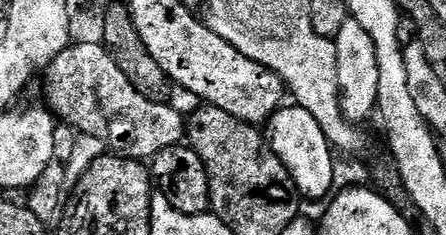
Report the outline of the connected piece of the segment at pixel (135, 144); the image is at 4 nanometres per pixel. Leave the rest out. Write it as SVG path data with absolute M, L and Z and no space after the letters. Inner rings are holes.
M101 41L77 42L67 46L66 50L60 52L60 56L53 58L44 70L46 98L50 101L48 106L55 119L62 121L63 118L74 129L74 132L96 137L105 144L110 142L110 134L118 128L122 128L122 136L126 140L125 157L135 160L153 159L154 155L164 148L177 146L183 141L184 114L173 110L166 102L153 102L148 100L148 96L136 92L136 88L132 88L128 76L124 76L124 72L120 72L120 68L116 68L116 60L112 60L112 56L106 51Z

